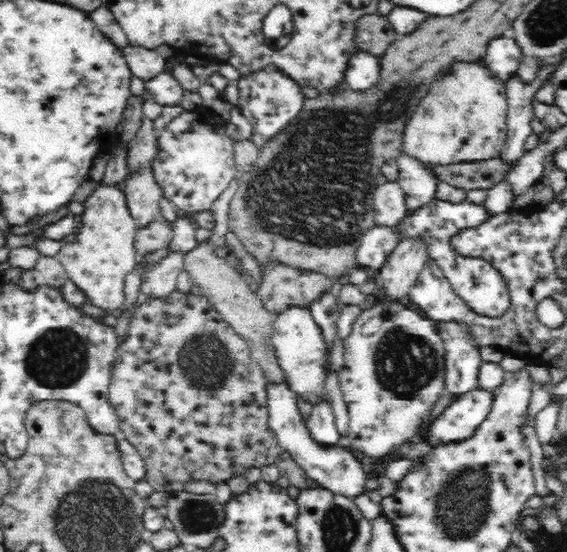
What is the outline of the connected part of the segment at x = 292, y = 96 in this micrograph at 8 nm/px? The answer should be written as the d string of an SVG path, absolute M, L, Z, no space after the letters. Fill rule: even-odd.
M273 66L243 74L237 80L237 87L238 107L251 123L252 129L263 135L266 141L269 141L299 113L305 99L299 82L293 80L282 69Z

